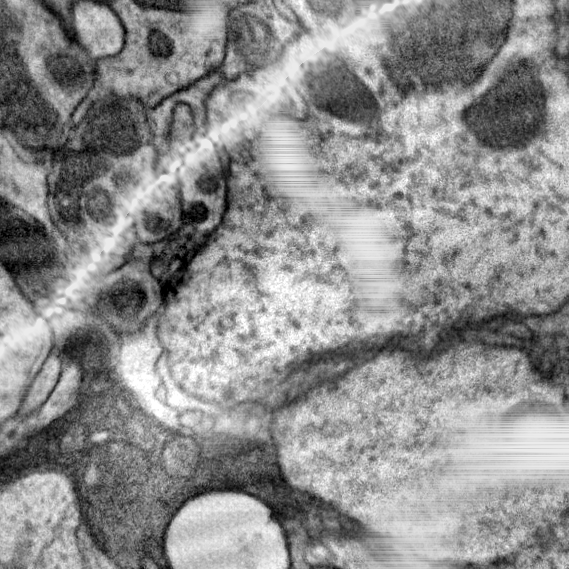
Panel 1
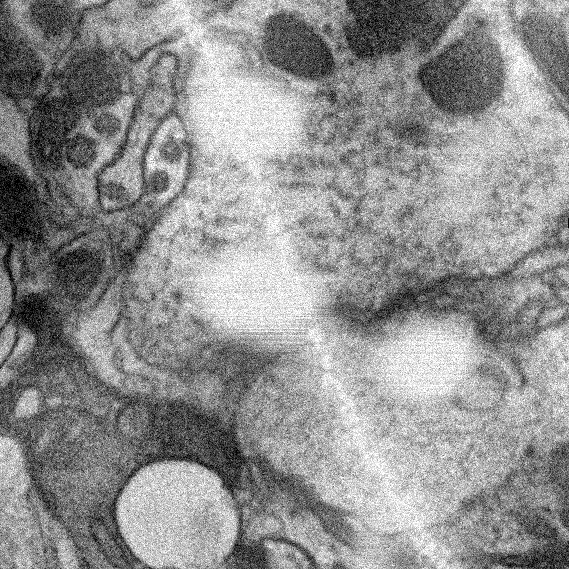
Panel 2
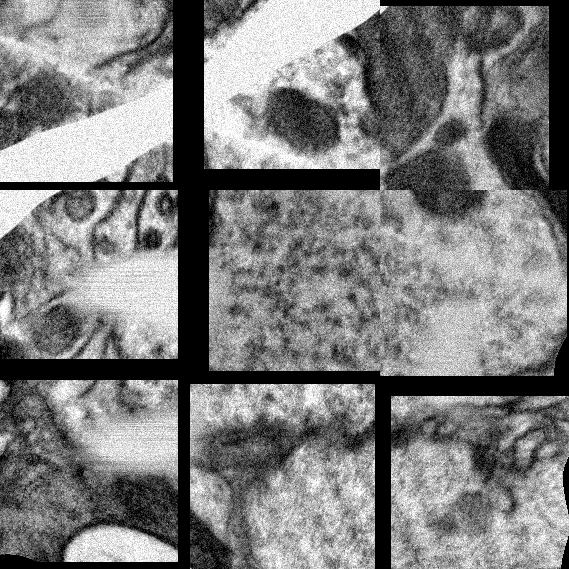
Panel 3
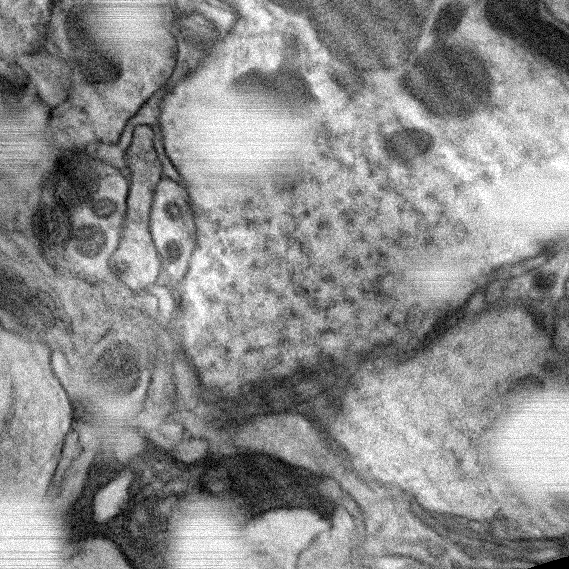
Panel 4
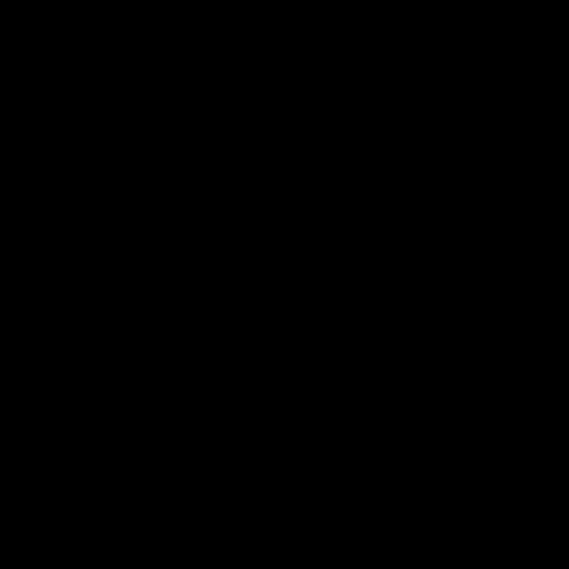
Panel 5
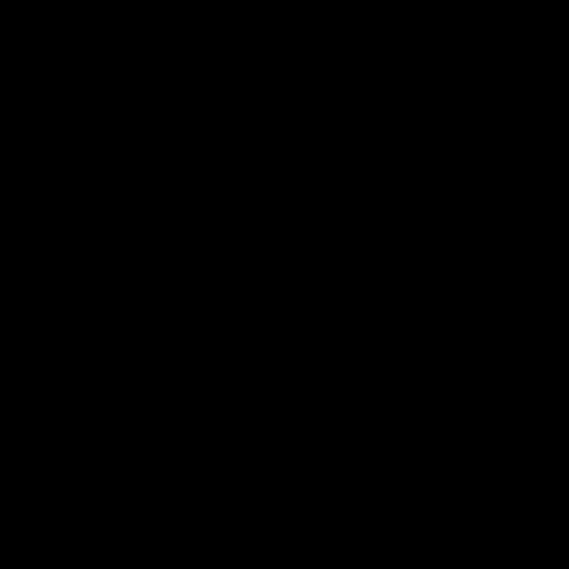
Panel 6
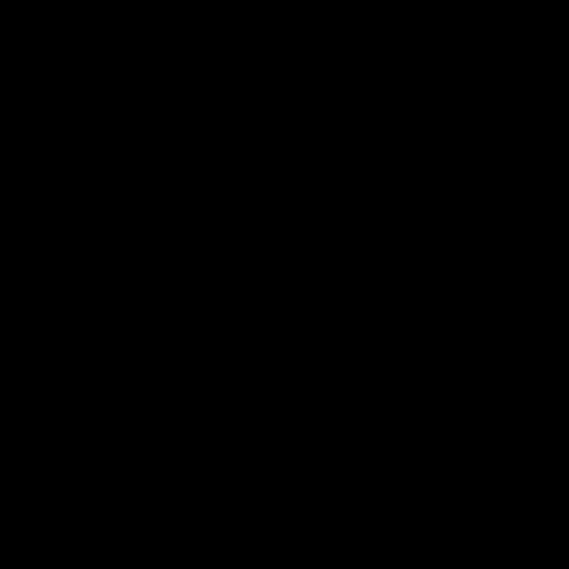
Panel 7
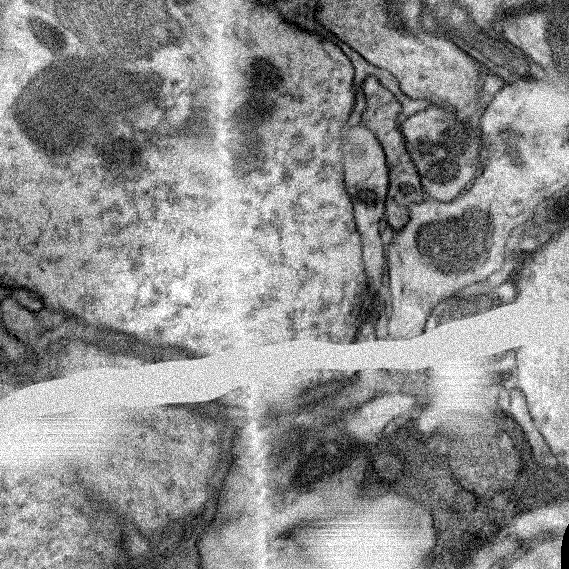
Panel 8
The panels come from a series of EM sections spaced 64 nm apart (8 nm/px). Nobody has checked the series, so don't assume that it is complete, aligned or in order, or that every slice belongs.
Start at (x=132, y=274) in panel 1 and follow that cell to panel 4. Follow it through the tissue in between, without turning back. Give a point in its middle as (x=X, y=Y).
(x=115, y=376)

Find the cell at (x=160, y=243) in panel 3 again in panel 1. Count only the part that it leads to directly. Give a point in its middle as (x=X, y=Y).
(x=204, y=191)

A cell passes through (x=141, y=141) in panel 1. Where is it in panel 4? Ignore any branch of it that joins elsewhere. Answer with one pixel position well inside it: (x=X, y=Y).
(x=80, y=221)

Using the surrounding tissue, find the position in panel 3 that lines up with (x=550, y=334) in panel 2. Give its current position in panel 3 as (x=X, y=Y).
(x=545, y=463)

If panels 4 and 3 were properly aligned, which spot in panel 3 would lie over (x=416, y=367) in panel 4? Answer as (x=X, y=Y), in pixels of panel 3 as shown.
(x=341, y=468)

